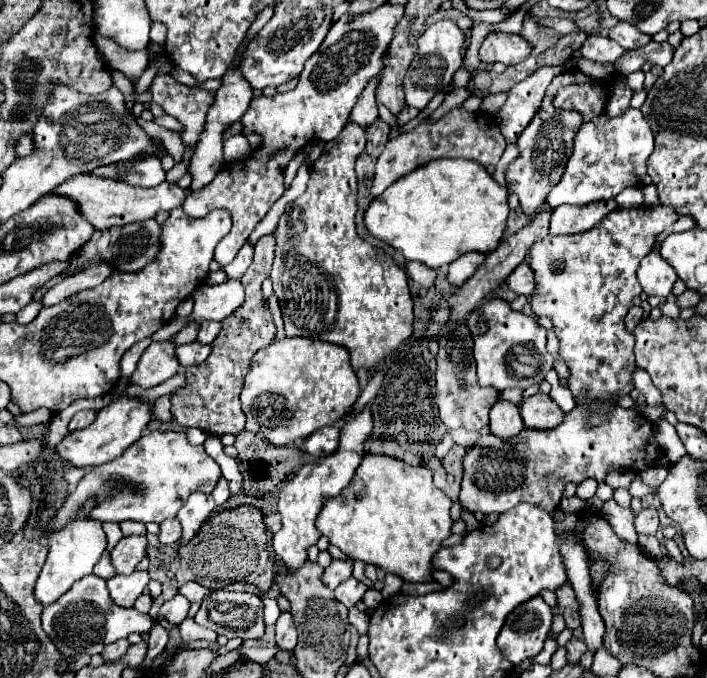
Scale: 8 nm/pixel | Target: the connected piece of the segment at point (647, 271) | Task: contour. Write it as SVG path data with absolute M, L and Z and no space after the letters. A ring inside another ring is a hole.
M649 252L637 270L637 278L647 296L667 298L673 292L673 284L677 280L675 268L667 264L657 252Z

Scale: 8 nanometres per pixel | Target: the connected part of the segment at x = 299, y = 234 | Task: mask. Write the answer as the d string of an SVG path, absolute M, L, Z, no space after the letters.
M347 124L343 132L325 144L321 158L311 166L307 190L293 200L283 212L275 230L277 248L271 270L273 292L283 306L285 334L303 336L339 344L349 350L353 370L375 370L389 354L393 354L413 334L413 300L407 286L407 274L393 258L369 242L363 242L355 232L357 212L357 176L355 160L365 148L365 128Z

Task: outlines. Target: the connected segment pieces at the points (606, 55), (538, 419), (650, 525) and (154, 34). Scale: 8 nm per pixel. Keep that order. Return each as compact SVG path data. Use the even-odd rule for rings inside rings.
M587 36L585 40L585 46L581 50L581 54L589 60L595 60L595 62L615 62L625 50L615 42L615 40L609 40L609 36Z
M537 392L531 398L523 400L521 416L527 428L555 428L559 422L563 422L565 412L551 400L549 394Z
M653 508L651 510L641 510L637 514L637 518L635 518L637 534L651 534L651 536L655 536L657 528L659 528L659 516L657 516L657 512Z
M153 22L150 30L150 41L159 45L163 45L166 40L167 30L165 26L159 22Z

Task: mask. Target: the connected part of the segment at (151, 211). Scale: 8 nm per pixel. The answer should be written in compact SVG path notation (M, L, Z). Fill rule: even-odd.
M79 174L79 176L73 176L73 178L65 180L63 184L59 184L59 188L55 188L53 192L59 192L63 196L71 196L73 200L79 200L79 208L83 208L83 214L87 216L87 220L91 220L91 224L97 230L107 230L111 226L131 224L135 220L153 218L159 210L175 210L183 204L183 200L187 198L187 194L191 190L189 188L185 190L185 188L171 184L171 182L163 182L155 188L135 188L135 186L125 184L125 182Z

